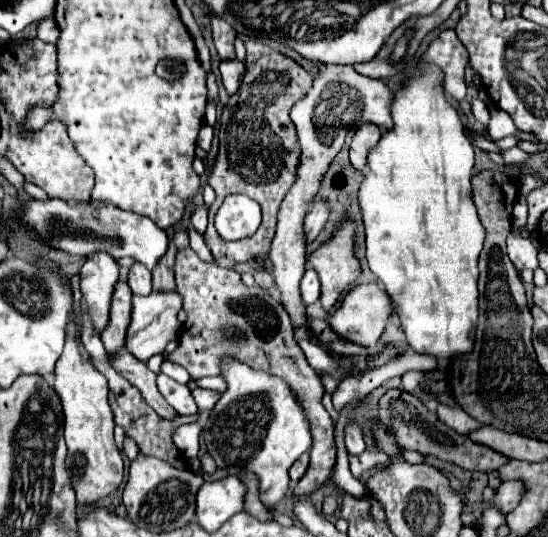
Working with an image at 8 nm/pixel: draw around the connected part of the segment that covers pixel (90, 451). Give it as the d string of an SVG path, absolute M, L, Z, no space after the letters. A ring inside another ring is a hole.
M71 310L67 328L65 328L65 348L55 364L55 392L61 398L65 414L65 442L69 448L67 464L77 492L79 504L91 504L99 498L111 494L123 480L123 458L113 442L113 414L107 402L107 380L93 366L89 352L85 350L75 310Z

